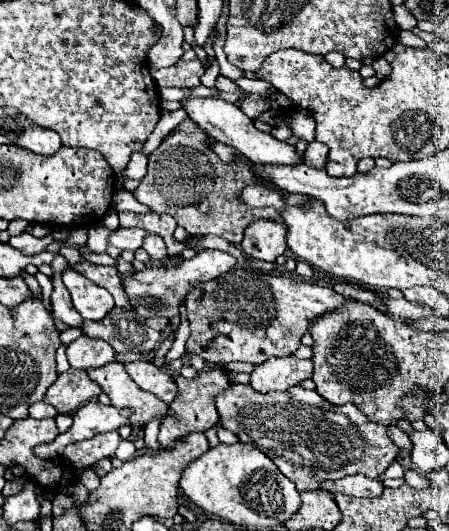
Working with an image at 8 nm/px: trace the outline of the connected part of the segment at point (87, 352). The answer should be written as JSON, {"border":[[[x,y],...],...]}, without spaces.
{"border":[[[81,335],[67,347],[67,359],[71,367],[87,371],[111,363],[115,359],[115,349],[111,349],[109,343],[103,343],[103,339],[91,339],[87,335]]]}

